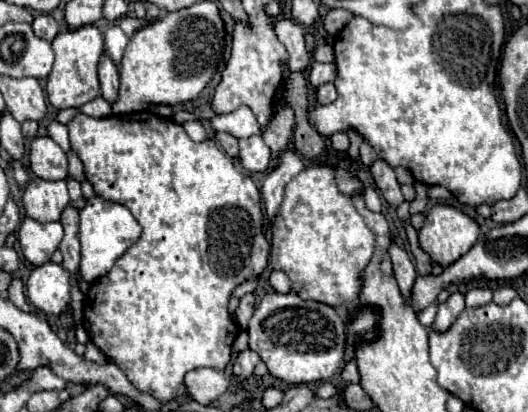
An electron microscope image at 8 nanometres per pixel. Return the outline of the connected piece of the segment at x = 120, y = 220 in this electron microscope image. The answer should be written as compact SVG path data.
M98 195L88 199L86 207L80 209L80 243L82 243L80 271L82 271L82 277L88 283L94 283L96 279L104 277L112 269L114 261L130 245L134 245L140 239L140 235L142 235L142 227L134 219L134 215L130 213L128 207L114 203L114 201L106 201Z

